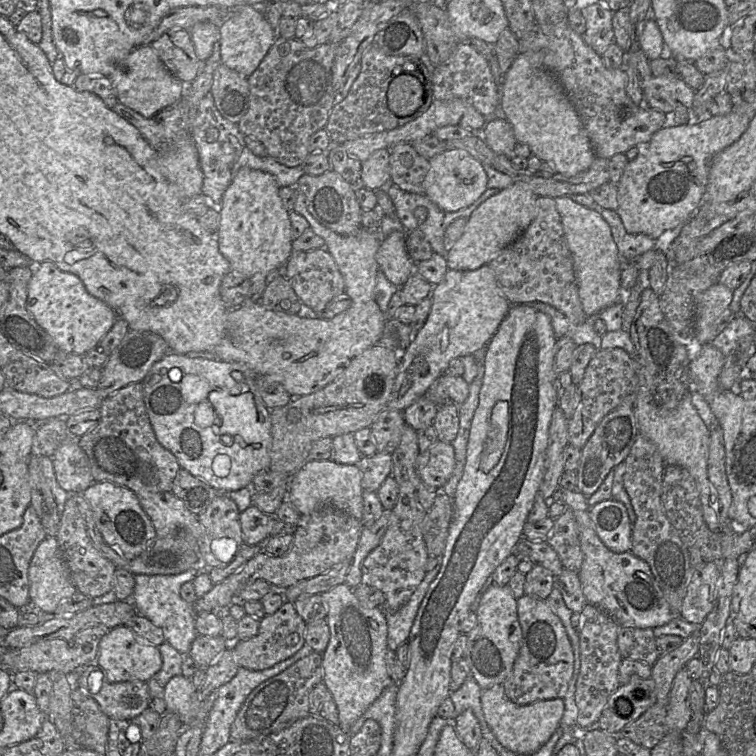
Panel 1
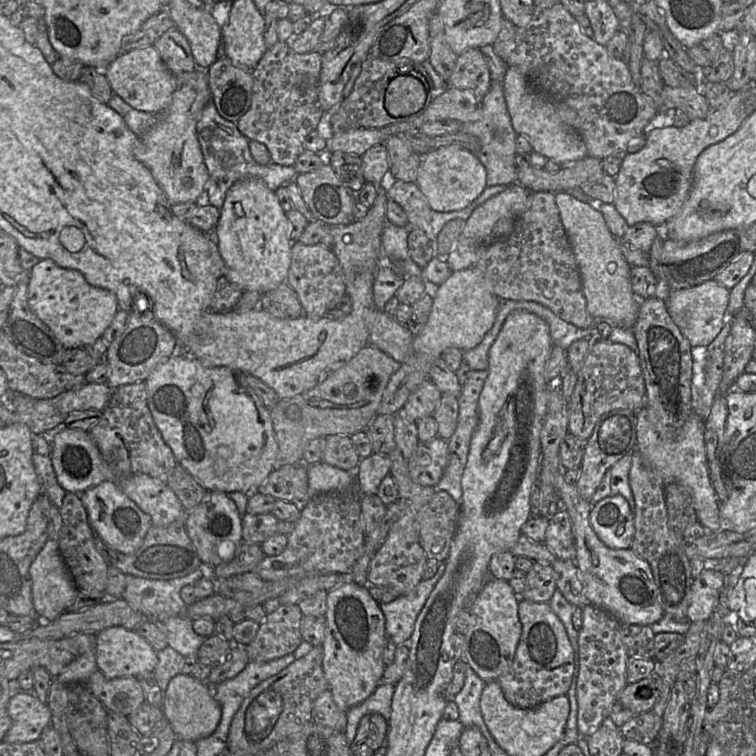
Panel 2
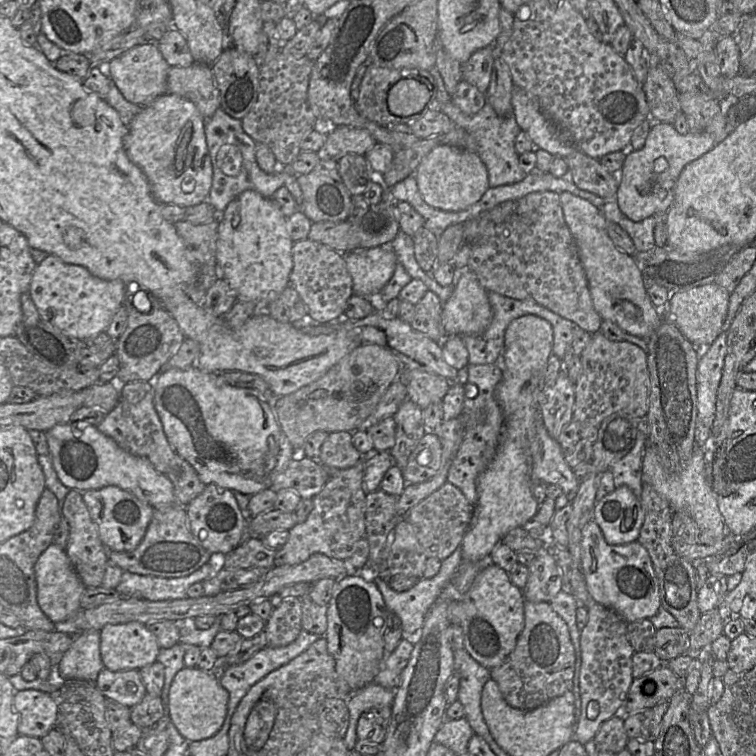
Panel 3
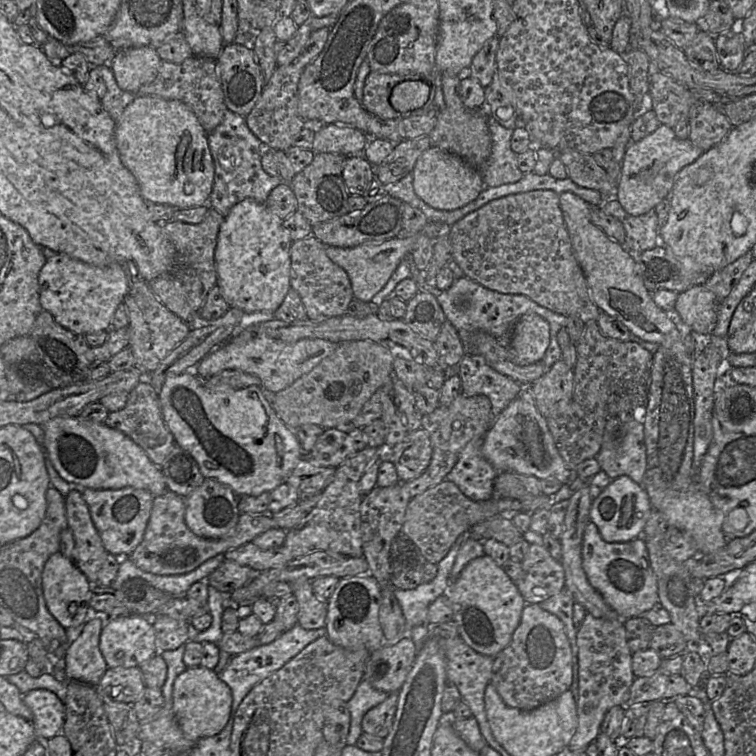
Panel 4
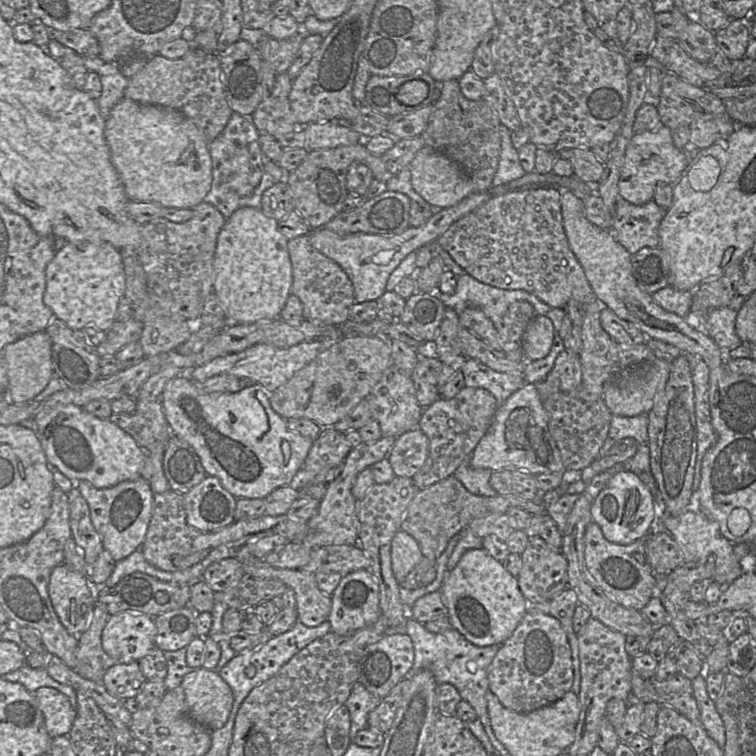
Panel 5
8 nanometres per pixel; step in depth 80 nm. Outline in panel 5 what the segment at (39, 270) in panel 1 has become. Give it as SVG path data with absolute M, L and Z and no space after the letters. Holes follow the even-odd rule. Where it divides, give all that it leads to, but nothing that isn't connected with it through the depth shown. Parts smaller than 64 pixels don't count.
M66 242L47 265L45 275L46 288L43 294L43 302L52 310L55 318L63 321L73 330L83 330L87 326L94 326L96 329L106 332L112 327L116 321L118 303L124 297L126 290L122 256L112 244Z

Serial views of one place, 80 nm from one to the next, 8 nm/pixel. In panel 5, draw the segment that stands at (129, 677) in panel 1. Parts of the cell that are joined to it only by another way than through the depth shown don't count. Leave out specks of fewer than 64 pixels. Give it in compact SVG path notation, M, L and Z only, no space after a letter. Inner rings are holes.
M121 612L108 618L102 631L102 648L109 664L138 662L155 645L154 617Z

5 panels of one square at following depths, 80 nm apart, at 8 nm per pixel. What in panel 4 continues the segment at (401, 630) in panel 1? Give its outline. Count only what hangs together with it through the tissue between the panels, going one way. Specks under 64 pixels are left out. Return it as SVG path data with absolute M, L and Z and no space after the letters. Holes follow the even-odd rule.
M466 531L457 538L447 555L437 564L438 570L434 579L423 582L414 589L394 590L409 631L416 626L429 624L427 622L428 607L436 598L444 595L447 590L450 582L450 572L458 551L469 537L470 531Z

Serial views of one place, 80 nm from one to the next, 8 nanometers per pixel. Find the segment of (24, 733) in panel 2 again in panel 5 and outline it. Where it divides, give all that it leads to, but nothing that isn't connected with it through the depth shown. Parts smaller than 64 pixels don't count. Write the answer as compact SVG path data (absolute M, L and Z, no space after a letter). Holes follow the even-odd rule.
M41 687L34 693L41 709L46 730L53 739L67 736L73 725L76 711L69 698L52 687Z

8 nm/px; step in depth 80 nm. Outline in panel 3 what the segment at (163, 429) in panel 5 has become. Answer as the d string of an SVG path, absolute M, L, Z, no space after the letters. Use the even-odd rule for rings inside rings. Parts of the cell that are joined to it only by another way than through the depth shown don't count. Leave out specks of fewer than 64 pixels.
M153 381L121 384L117 405L96 427L99 432L112 438L119 447L133 455L147 458L158 472L166 474L175 452L168 443L154 407Z

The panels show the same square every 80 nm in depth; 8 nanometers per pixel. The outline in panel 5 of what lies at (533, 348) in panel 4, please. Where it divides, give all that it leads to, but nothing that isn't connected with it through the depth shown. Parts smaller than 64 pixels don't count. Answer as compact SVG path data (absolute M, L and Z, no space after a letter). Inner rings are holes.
M536 315L528 324L522 341L526 360L544 358L550 351L554 339L552 321L544 315Z

